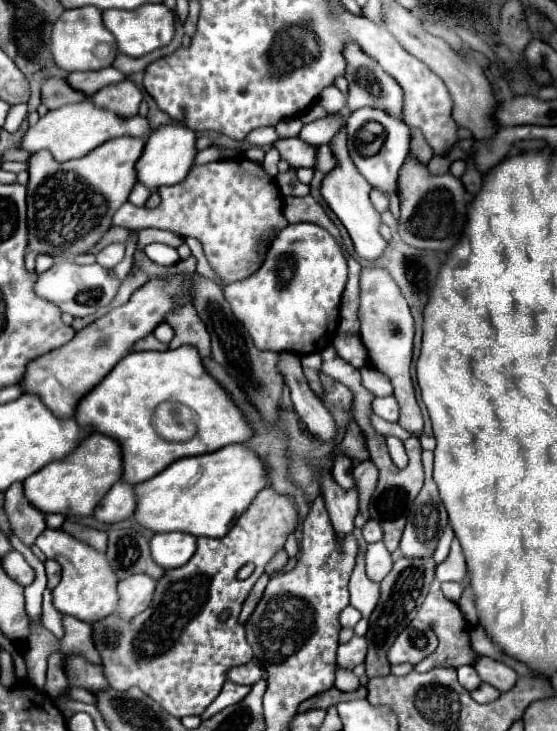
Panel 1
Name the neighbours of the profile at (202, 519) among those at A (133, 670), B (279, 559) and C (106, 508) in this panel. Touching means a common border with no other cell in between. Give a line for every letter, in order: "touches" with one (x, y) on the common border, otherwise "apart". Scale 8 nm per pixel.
A: touches (234, 520)
B: apart
C: touches (135, 502)

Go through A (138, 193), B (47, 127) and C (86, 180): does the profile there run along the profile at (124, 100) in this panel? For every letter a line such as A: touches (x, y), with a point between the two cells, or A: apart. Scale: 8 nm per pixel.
A: apart
B: touches (110, 109)
C: apart

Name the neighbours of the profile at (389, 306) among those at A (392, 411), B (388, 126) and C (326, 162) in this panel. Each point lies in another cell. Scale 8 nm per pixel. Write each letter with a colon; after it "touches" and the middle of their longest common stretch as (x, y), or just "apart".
A: touches (398, 406)
B: apart
C: apart

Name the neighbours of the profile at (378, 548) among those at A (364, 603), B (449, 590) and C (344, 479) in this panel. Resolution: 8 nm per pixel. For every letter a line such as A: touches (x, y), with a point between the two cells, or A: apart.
A: touches (366, 572)
B: apart
C: apart

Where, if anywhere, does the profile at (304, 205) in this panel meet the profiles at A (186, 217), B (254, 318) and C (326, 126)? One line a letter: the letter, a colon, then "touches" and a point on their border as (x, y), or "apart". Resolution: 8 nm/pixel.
A: touches (282, 211)
B: touches (320, 227)
C: apart

